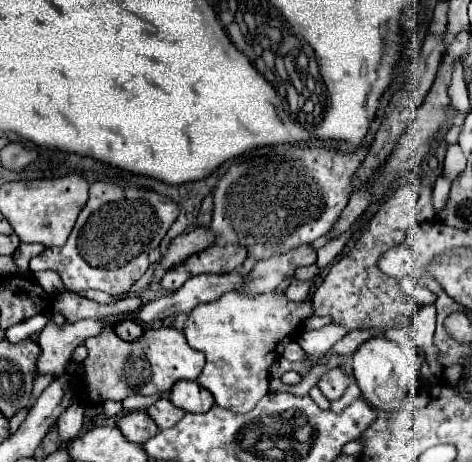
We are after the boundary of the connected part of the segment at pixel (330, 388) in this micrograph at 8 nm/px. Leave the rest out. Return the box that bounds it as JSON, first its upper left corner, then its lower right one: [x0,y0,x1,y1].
[318,369,348,401]

